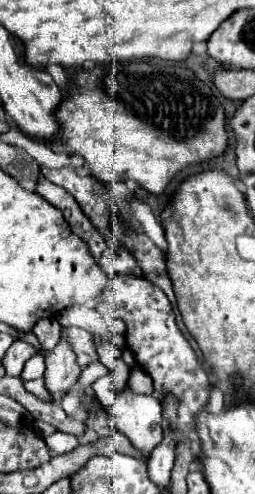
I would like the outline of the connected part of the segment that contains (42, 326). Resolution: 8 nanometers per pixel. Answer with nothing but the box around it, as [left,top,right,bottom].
[32,319,62,349]

